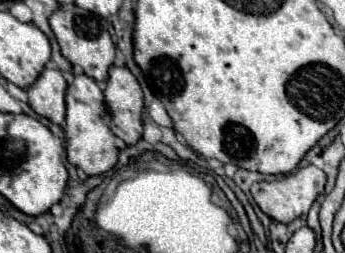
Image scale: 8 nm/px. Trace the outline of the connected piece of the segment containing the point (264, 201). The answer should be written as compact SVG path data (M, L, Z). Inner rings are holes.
M313 164L299 168L297 172L283 176L281 180L273 180L273 182L257 182L251 186L251 196L257 202L257 206L273 220L277 222L291 222L295 218L299 218L301 214L307 214L307 210L311 208L311 204L315 202L315 198L323 192L325 188L325 172Z

